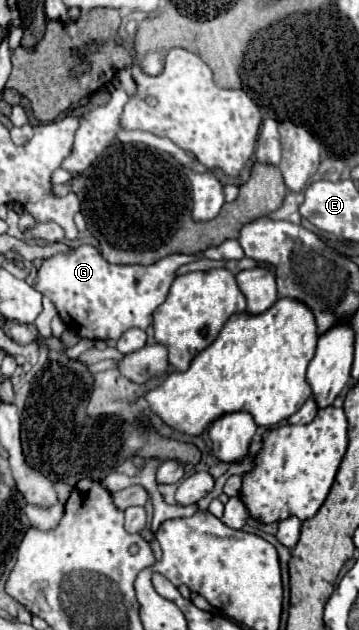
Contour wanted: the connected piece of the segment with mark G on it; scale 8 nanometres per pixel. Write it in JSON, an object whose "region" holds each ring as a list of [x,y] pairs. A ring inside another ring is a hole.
{"region":[[[83,244],[71,254],[55,254],[43,260],[35,278],[35,288],[51,298],[61,320],[69,330],[89,340],[117,340],[129,328],[151,326],[153,312],[167,298],[175,270],[197,256],[171,254],[151,266],[115,266],[109,264],[97,248]]]}

